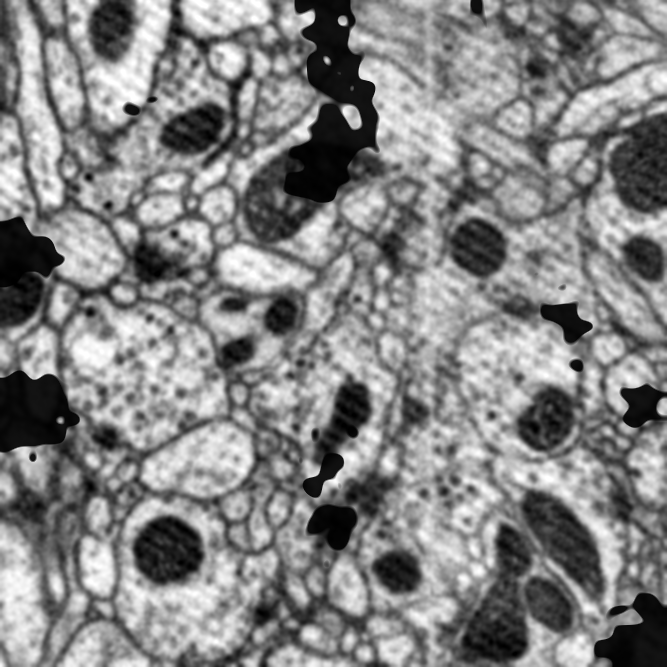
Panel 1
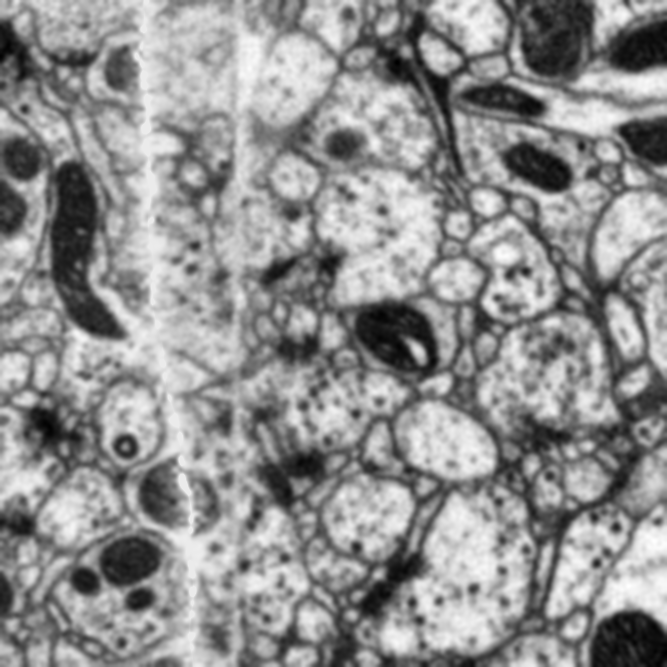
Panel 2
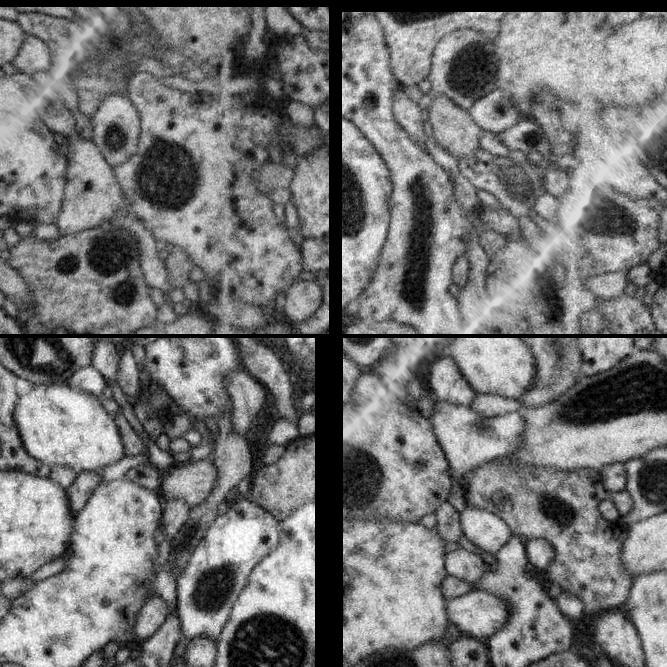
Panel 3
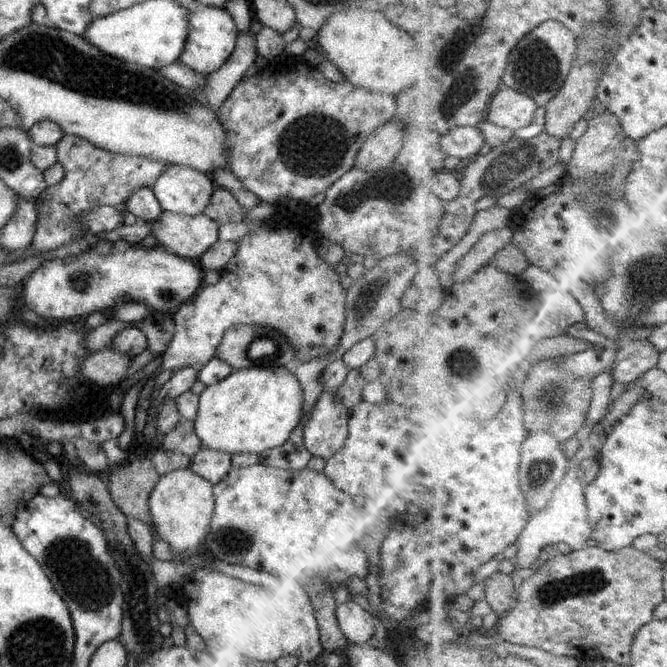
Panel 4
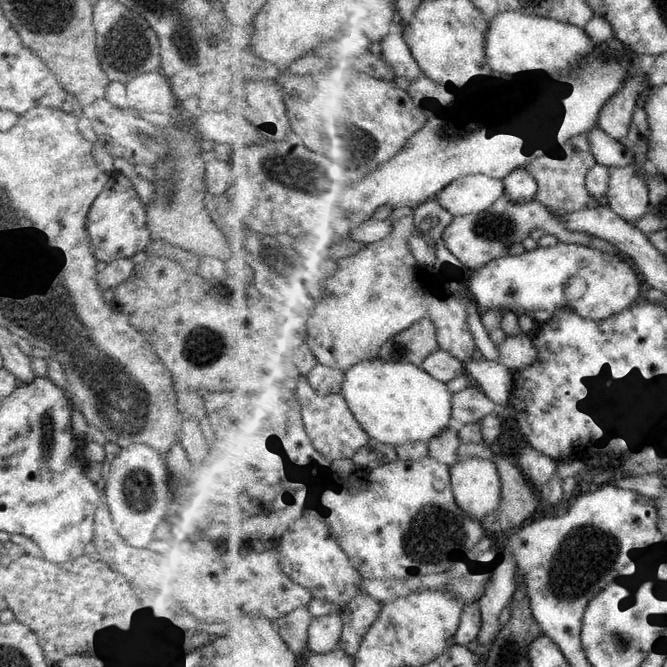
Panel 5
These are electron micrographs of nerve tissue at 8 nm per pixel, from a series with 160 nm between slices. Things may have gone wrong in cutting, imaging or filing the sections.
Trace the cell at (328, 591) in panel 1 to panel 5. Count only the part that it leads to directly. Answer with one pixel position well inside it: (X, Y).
(325, 633)

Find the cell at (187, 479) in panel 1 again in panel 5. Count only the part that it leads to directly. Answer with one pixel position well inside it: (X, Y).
(396, 402)

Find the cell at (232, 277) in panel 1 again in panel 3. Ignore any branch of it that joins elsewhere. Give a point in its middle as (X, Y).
(481, 614)

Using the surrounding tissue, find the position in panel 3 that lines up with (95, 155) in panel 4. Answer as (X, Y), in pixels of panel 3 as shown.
(569, 492)

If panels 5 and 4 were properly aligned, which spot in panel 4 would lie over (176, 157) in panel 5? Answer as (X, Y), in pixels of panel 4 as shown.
(486, 170)

